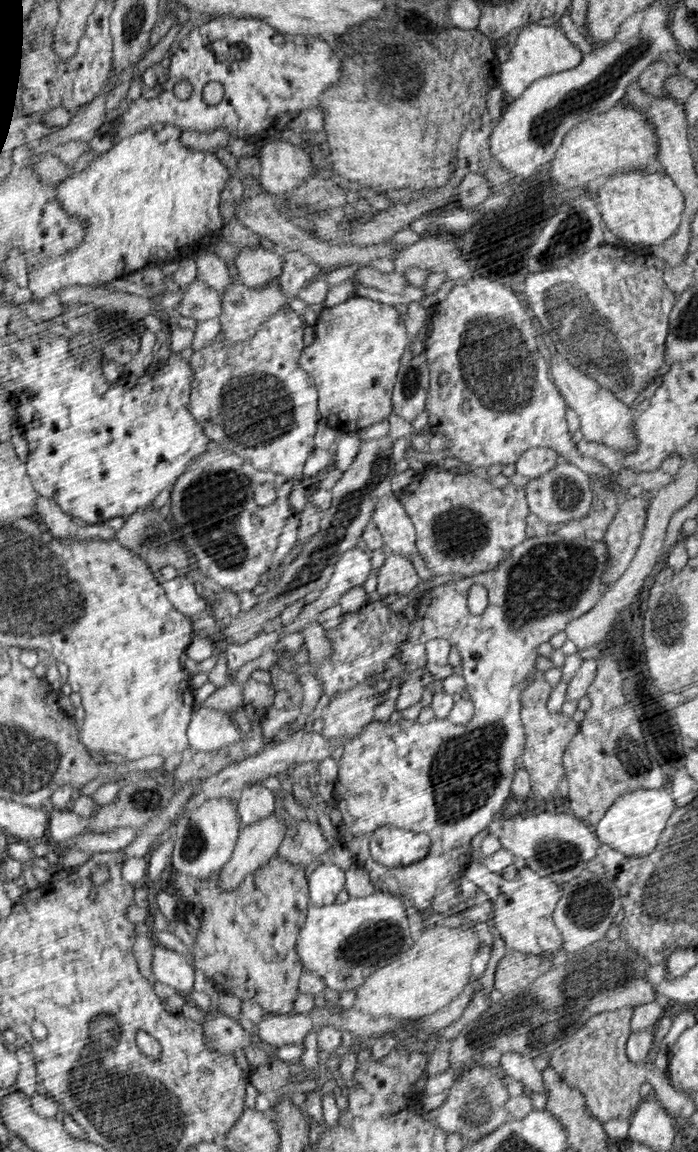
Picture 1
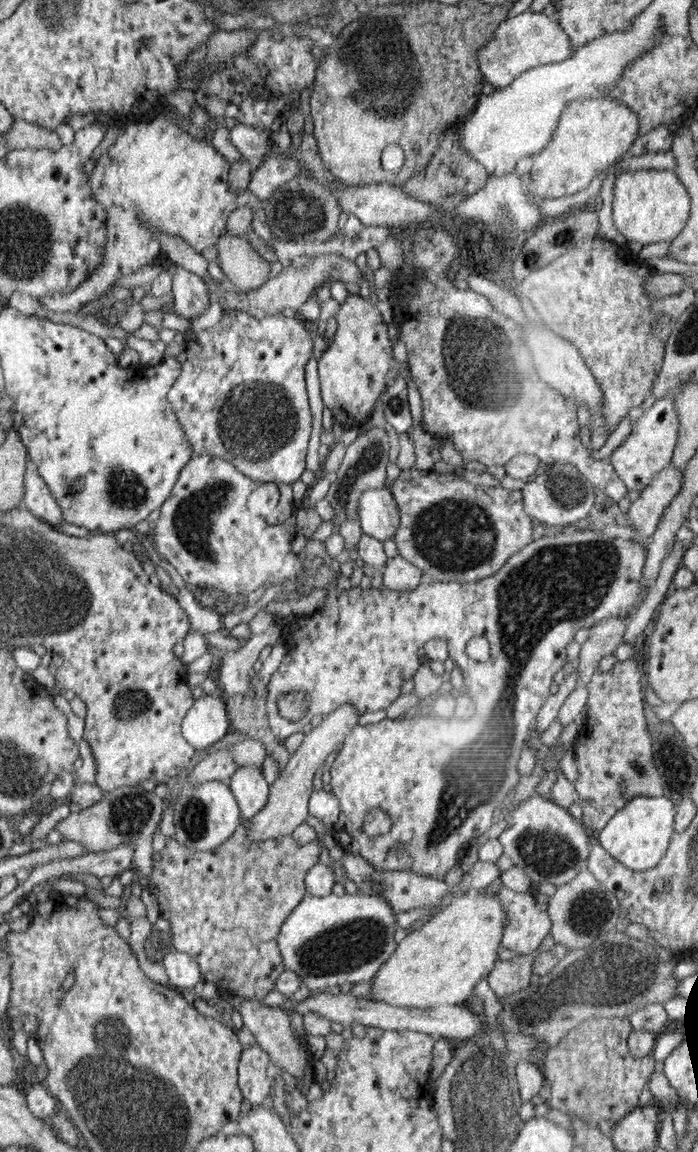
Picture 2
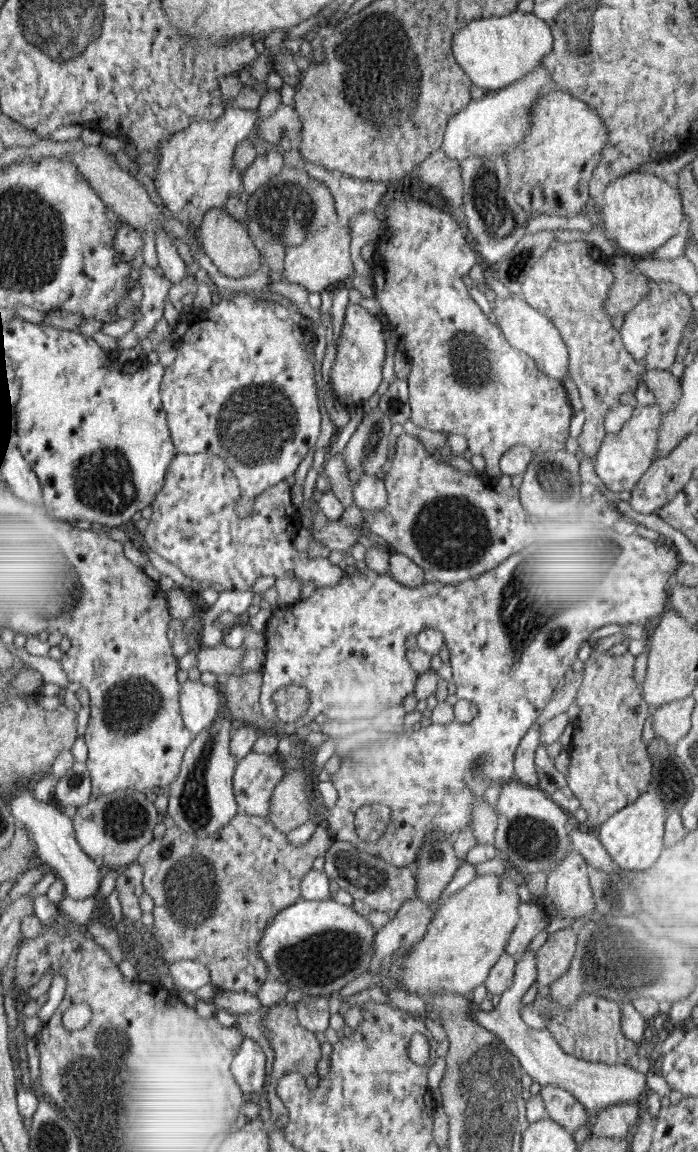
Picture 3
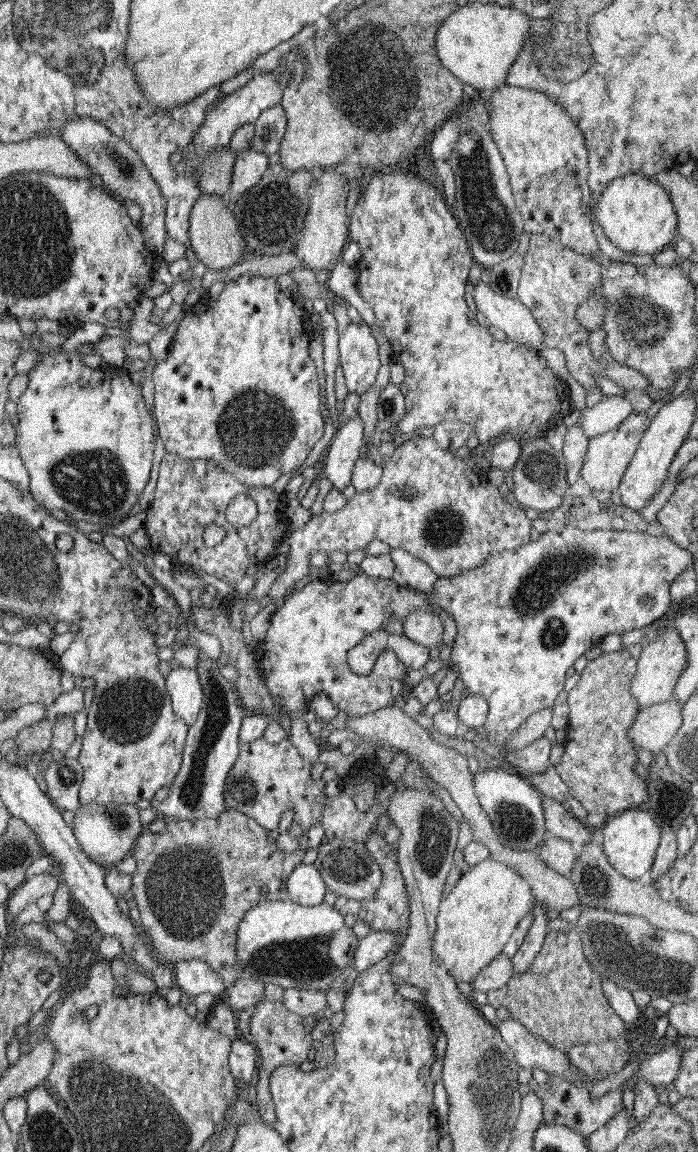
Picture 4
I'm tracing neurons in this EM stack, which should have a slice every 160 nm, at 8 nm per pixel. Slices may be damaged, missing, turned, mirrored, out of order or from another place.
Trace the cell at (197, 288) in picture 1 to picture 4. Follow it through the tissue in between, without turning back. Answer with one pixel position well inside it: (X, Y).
(122, 169)

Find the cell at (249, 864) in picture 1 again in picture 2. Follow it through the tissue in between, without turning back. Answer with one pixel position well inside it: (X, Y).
(287, 809)

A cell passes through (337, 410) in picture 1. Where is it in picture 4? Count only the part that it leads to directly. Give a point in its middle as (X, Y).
(358, 350)

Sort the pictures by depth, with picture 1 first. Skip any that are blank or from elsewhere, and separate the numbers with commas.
1, 2, 3, 4

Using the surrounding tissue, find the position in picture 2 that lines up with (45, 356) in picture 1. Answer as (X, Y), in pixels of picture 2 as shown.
(48, 360)

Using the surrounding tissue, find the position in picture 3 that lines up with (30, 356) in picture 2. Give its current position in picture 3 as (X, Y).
(27, 352)

